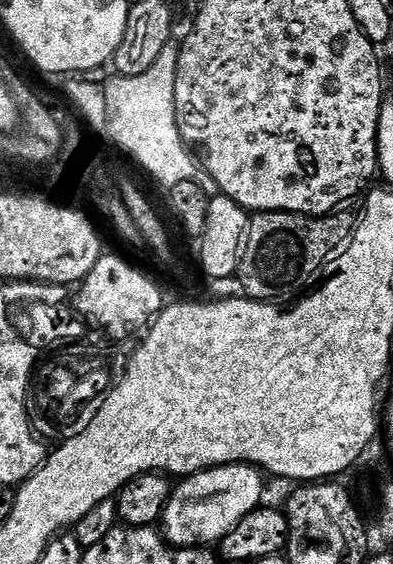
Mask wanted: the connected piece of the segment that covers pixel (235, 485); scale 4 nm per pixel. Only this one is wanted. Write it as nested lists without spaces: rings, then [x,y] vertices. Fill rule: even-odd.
[[[237,462],[208,468],[187,476],[173,489],[160,521],[160,531],[172,548],[217,545],[248,513],[259,507],[263,473],[257,467]]]

